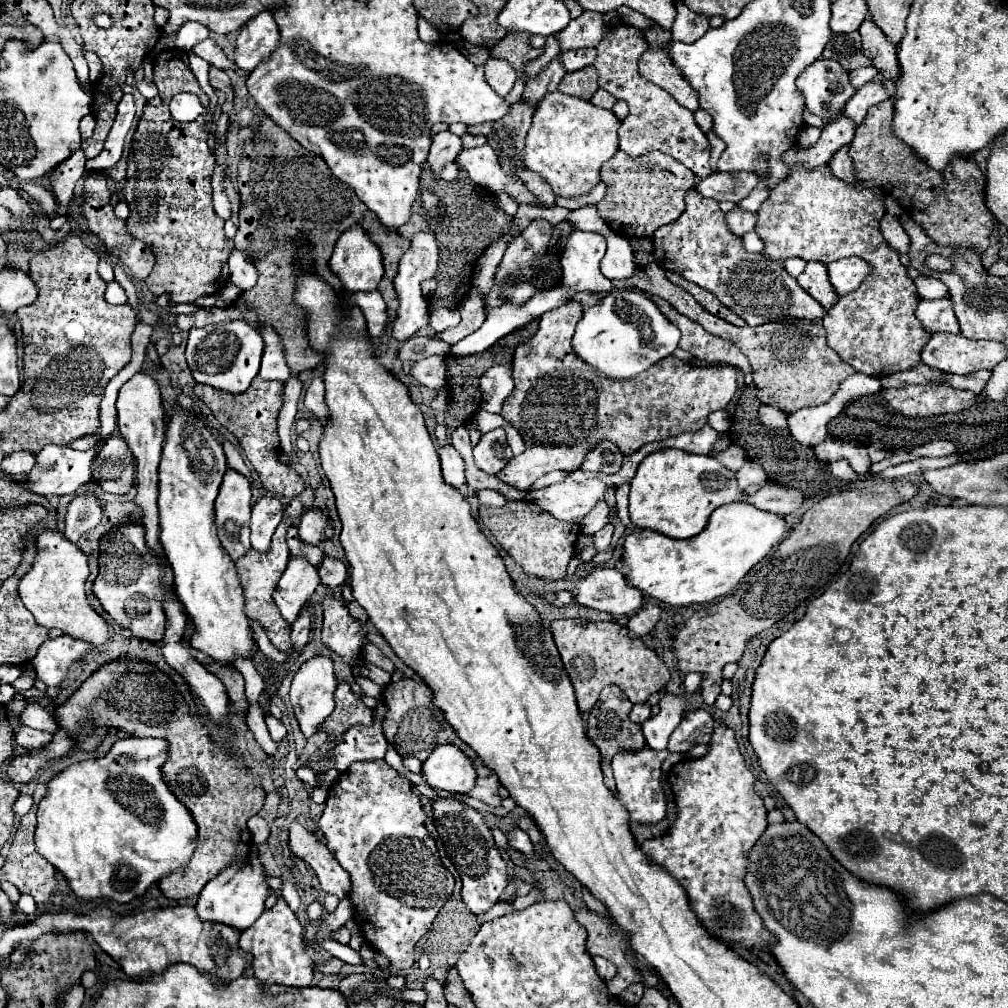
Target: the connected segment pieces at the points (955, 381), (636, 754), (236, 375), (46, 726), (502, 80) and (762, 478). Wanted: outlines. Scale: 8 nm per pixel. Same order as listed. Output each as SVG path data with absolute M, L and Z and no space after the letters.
M975 371L969 375L943 375L943 377L945 377L947 385L951 385L955 389L967 389L967 391L973 391L975 395L979 395L991 377L991 371Z
M643 747L639 751L623 751L613 757L613 775L617 781L617 799L627 807L629 819L635 823L659 823L665 819L665 795L659 785L661 763L667 759L669 751L655 751Z
M225 321L219 325L209 325L203 329L189 331L187 343L187 363L197 383L221 389L225 393L243 393L249 389L253 377L259 373L259 363L263 355L263 339L255 327L247 321Z
M31 703L20 715L22 724L33 729L55 733L58 729L51 711L41 707L39 703Z
M491 57L485 63L485 77L487 77L487 83L497 91L497 95L505 97L513 89L517 73L515 73L515 69L507 61Z
M747 461L735 475L737 475L741 489L745 489L747 485L753 485L753 483L759 483L759 485L767 483L767 473L763 471L761 465L757 465L753 461Z

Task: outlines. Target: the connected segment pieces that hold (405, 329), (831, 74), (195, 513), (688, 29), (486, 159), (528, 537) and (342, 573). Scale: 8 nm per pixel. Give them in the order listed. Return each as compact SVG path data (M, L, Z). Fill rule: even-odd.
M417 231L411 237L409 251L399 259L399 269L395 275L395 291L399 293L399 309L397 309L397 319L393 323L393 333L391 333L393 339L407 341L421 327L427 325L429 311L427 311L427 301L421 295L421 281L431 279L437 273L437 259L439 259L439 247L435 241L435 233L433 231Z
M817 59L811 63L797 79L799 91L805 95L805 105L811 109L811 113L819 115L823 121L829 121L831 117L837 115L839 109L845 107L845 103L853 97L853 87L849 83L847 71L833 59Z
M175 407L165 431L165 447L159 465L159 517L161 545L175 573L175 593L185 605L193 633L189 645L207 653L221 665L233 667L237 657L253 659L257 643L245 615L243 587L229 553L217 539L213 501L227 471L223 447L215 441L201 417Z
M685 3L677 5L677 17L675 17L673 27L671 27L673 41L693 43L699 37L703 37L707 29L709 29L709 19L705 15L691 11Z
M488 143L463 150L459 155L459 165L469 173L473 183L481 185L483 189L507 193L519 205L543 207L543 203L523 185L523 181L519 177L507 175L501 169L497 154Z
M509 501L499 509L479 507L479 517L483 525L501 543L501 547L525 569L525 573L547 581L557 581L565 577L567 563L575 553L575 543L581 533L579 523L571 521L569 525L569 523L557 521L555 517L541 511L537 505L529 501Z
M325 557L321 567L319 567L319 577L321 577L321 585L325 585L327 589L337 589L341 585L345 585L347 581L347 567L333 559L333 557Z

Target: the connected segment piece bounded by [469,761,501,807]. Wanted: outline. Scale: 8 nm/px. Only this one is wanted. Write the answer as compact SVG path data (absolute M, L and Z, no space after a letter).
M473 763L475 769L477 769L477 781L475 781L475 787L469 791L469 797L475 797L475 799L481 799L483 803L491 805L491 807L499 807L501 805L501 799L497 797L499 793L499 781L497 779L489 779L493 777L491 771L487 771L485 767L477 763Z

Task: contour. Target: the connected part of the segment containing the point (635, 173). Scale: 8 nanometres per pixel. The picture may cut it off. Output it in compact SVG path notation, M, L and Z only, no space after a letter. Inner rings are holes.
M617 151L601 167L601 181L607 185L605 197L597 203L601 219L623 237L651 237L659 227L673 223L685 211L685 193L693 189L697 177L665 153L653 151L643 157L629 157Z

